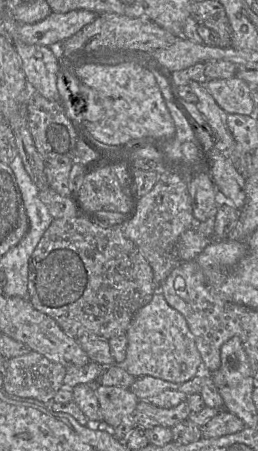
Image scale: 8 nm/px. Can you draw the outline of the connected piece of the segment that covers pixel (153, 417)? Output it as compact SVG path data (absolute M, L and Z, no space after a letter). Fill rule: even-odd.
M139 400L133 415L136 425L144 430L155 426L172 428L187 419L191 413L186 401L172 408L160 408L149 402Z

